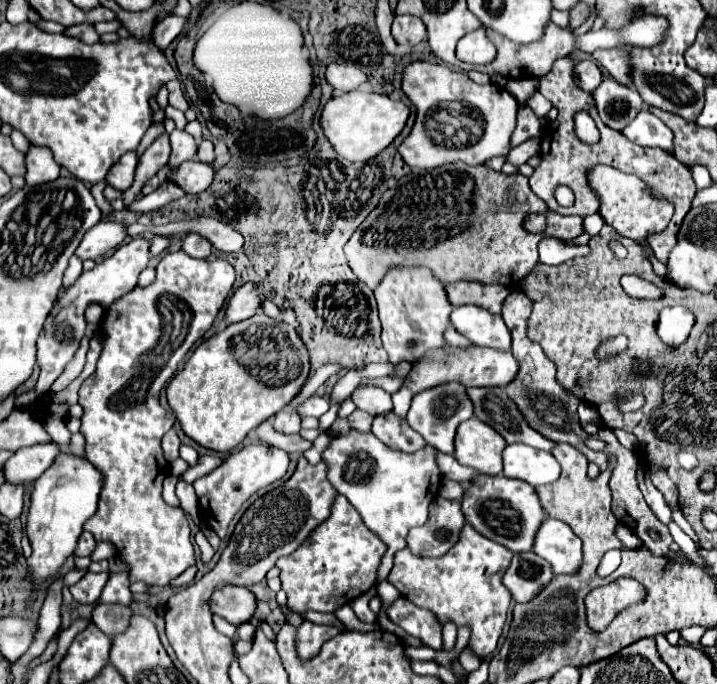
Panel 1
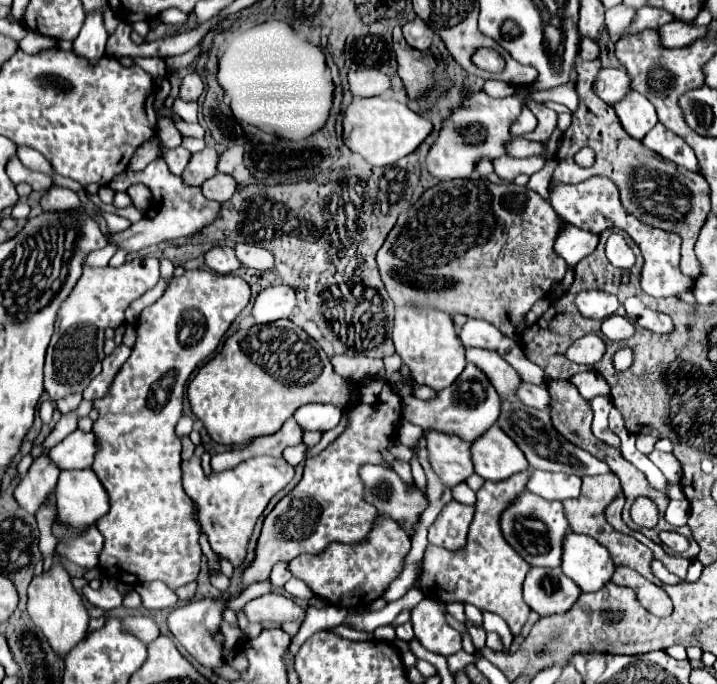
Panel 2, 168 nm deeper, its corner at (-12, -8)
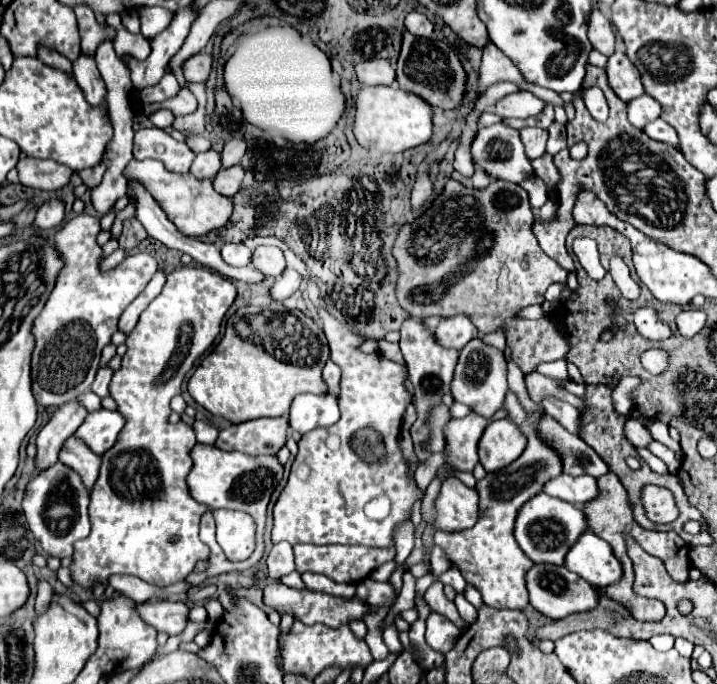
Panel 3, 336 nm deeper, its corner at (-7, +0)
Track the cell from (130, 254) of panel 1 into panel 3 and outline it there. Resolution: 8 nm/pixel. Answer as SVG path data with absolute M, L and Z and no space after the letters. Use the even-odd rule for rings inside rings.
M77 215L75 219L67 221L55 235L55 249L59 251L59 257L63 259L63 269L57 275L55 287L53 287L43 311L33 321L35 347L31 353L31 387L33 387L35 401L45 409L69 403L91 387L95 373L99 369L101 351L107 343L111 343L113 333L119 329L117 323L119 323L121 313L147 287L147 283L151 281L151 277L157 271L157 261L153 257L149 257L147 253L135 253L135 255L127 255L123 259L123 263L117 265L115 269L101 273L99 271L101 247L97 245L96 241L100 230L100 219L97 217Z

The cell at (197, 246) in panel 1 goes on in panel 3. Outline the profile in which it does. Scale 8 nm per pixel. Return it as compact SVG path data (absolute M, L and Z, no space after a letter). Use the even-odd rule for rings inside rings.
M227 243L221 247L221 257L233 267L243 267L251 263L251 249L247 249L243 243Z

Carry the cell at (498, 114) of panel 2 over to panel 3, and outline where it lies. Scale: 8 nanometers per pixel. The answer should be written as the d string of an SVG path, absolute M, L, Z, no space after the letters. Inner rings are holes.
M519 91L499 99L495 105L495 113L501 117L527 119L527 117L535 117L539 111L543 111L543 107L545 107L545 101L537 99L529 91Z

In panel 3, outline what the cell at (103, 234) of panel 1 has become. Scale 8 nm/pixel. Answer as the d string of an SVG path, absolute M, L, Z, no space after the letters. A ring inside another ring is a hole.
M131 159L127 169L123 171L125 177L137 177L147 189L155 189L155 199L167 213L167 217L175 223L175 227L189 237L201 237L211 231L217 231L227 225L231 213L233 213L233 201L213 189L211 179L195 179L193 175L175 175L169 173L163 163L145 159L137 161Z

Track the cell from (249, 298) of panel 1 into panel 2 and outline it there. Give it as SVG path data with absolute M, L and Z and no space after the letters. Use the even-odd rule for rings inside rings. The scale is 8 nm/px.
M276 285L276 287L266 287L258 293L254 307L252 307L252 317L256 325L272 323L276 319L288 317L296 305L294 291L286 285Z

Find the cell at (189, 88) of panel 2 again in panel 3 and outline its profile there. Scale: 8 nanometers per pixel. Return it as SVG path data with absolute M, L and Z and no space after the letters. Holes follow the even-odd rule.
M197 53L189 57L183 65L183 73L187 81L205 81L211 73L213 65L213 55L211 53Z

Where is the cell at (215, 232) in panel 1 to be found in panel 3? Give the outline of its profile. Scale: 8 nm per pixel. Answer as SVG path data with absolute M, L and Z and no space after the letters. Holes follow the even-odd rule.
M257 247L253 251L253 261L251 261L261 273L265 273L267 277L281 277L281 273L285 271L285 257L283 251L277 247Z

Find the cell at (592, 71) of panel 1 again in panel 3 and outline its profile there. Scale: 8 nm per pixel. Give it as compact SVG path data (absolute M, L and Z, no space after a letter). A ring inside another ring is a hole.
M615 51L609 57L607 75L609 75L609 85L623 101L637 99L645 93L639 69L627 59L627 55L623 51Z

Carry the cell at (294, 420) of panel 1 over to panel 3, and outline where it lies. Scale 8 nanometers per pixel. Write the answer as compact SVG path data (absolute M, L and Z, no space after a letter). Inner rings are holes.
M267 417L235 423L223 429L215 447L223 451L241 451L247 455L277 455L287 441L289 421L285 417Z

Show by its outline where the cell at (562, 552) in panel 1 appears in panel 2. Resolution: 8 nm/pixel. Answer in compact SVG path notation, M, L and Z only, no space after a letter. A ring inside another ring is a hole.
M568 533L564 537L562 571L582 591L602 589L614 575L614 563L604 547L588 535Z

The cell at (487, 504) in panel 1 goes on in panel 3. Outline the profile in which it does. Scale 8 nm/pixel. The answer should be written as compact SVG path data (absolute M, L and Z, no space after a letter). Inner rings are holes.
M539 493L531 501L527 501L521 507L517 523L515 523L515 539L519 547L523 549L523 553L535 563L563 565L567 551L577 543L583 531L587 531L587 519L585 519L583 509L567 501L549 497L545 493Z

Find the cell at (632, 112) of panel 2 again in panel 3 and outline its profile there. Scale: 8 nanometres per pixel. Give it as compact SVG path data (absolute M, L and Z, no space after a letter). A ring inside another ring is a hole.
M643 95L643 97L629 101L627 109L629 109L629 121L637 129L643 129L649 121L655 121L661 115L661 105L649 95Z

